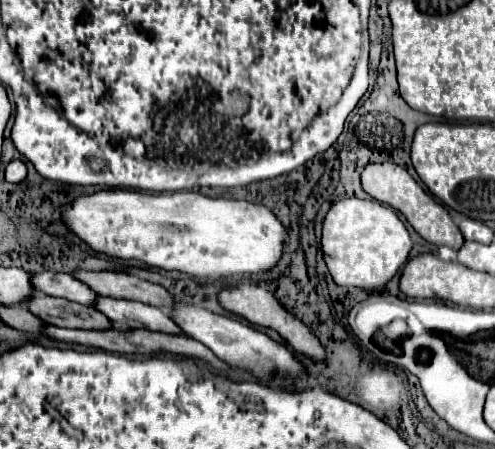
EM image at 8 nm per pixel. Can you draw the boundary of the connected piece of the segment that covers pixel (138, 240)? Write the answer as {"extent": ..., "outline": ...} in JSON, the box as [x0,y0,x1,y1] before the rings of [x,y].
{"extent":[59,190,287,281],"outline":[[[99,190],[59,206],[61,222],[97,254],[139,260],[147,266],[215,281],[273,270],[285,252],[287,228],[275,212],[251,200],[207,196],[201,192],[145,194],[137,190]]]}

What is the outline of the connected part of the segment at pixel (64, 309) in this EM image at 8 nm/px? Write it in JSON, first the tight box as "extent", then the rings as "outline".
{"extent":[29,294,113,330],"outline":[[[35,294],[29,300],[29,310],[51,326],[79,330],[111,330],[113,322],[97,308],[81,306],[63,298]]]}

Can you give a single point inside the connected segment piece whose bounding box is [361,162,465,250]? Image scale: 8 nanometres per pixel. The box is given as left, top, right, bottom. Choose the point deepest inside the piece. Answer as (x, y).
(391, 184)

